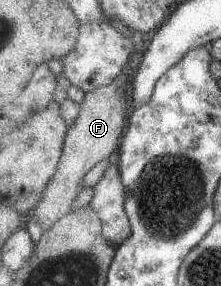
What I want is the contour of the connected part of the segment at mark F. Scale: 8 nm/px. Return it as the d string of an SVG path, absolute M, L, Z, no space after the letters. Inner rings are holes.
M124 70L114 83L94 89L84 95L80 115L72 125L65 139L63 155L58 165L58 171L46 187L42 201L30 215L42 230L50 229L58 219L73 211L72 205L78 194L84 189L86 174L102 160L108 159L118 152L120 137L125 135L126 127L126 73Z

